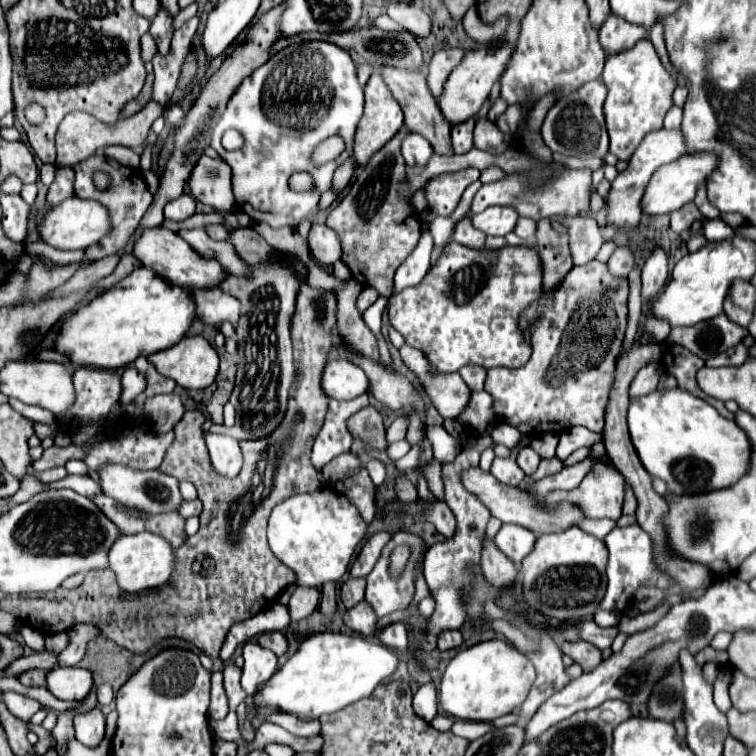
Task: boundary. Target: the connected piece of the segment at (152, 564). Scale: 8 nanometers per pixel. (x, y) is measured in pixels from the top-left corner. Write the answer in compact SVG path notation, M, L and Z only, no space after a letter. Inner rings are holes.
M148 531L136 535L120 535L108 553L108 563L116 573L118 587L128 593L138 593L142 589L164 585L170 579L174 567L174 551L170 545L166 545L166 541L162 541L162 537Z

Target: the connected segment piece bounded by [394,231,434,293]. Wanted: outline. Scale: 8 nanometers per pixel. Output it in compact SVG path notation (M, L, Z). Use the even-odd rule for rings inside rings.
M428 231L422 232L422 237L418 241L418 245L414 247L410 259L406 259L398 271L396 271L396 279L394 279L394 293L398 293L402 287L410 287L416 285L430 269L430 255L432 255L434 242Z

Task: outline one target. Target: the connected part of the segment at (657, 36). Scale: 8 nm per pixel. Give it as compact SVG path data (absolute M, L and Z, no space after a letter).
M656 23L651 27L649 39L654 45L662 63L669 63L669 56L664 41L664 30L661 23Z

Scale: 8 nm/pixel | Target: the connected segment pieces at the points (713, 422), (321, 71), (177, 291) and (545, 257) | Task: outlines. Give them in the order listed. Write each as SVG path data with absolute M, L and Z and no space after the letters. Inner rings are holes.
M656 389L638 401L630 401L628 427L644 469L666 481L674 495L702 495L702 491L730 487L750 469L752 443L748 435L686 389Z
M298 41L280 49L250 79L246 79L212 133L212 147L232 167L232 189L240 211L250 215L250 207L268 213L258 215L272 227L296 227L304 217L314 219L322 191L330 189L332 175L352 155L354 131L362 117L364 93L356 79L356 65L348 51L328 41ZM226 129L238 129L244 137L244 147L226 151L220 145ZM340 135L346 149L338 159L314 167L310 155L314 147L330 137ZM296 171L306 171L314 179L314 189L292 191L288 179Z
M138 267L120 285L106 289L88 305L68 315L54 347L58 351L64 349L62 353L70 363L120 369L140 355L152 355L178 343L186 335L194 313L194 301L182 287L162 281L152 269Z
M540 219L536 243L538 243L536 251L542 261L544 289L554 289L552 285L558 285L558 281L562 281L562 277L570 271L570 267L574 267L568 247L568 235L556 233L550 225L550 219Z

